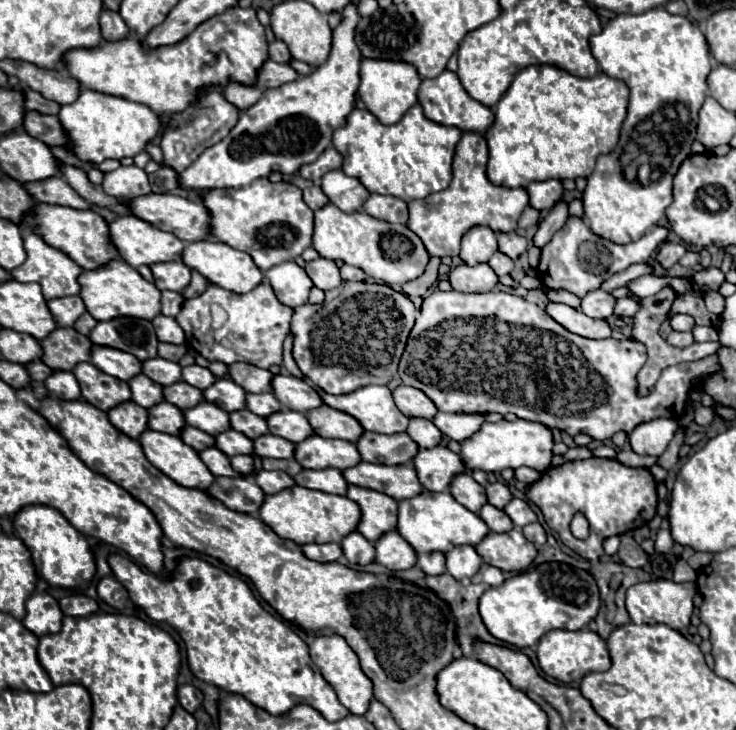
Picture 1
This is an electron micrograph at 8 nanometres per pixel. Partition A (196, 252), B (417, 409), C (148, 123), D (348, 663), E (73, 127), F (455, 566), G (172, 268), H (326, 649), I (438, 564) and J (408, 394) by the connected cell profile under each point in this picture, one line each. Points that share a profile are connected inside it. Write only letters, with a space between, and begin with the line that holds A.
A
B J
C E
D H
F
G
I

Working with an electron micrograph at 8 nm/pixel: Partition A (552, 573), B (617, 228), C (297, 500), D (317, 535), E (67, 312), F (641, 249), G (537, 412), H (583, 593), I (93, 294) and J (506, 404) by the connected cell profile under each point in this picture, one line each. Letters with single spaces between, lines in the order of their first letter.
A H
B
C D
E
F
G J
I

